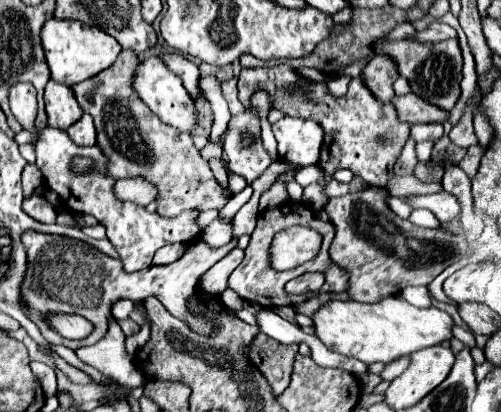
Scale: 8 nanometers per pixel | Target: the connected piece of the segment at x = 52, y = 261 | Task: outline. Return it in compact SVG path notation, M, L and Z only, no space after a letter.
M29 230L23 234L23 244L29 256L29 268L27 268L21 290L29 308L29 316L33 316L33 322L41 328L41 334L51 344L63 344L63 336L47 324L47 316L49 314L77 314L95 326L95 330L87 338L83 338L89 346L99 342L105 336L107 316L111 314L111 306L121 298L145 300L149 296L155 296L159 298L161 304L165 304L165 308L169 308L169 312L173 312L173 316L189 324L193 332L201 336L213 336L213 332L217 330L217 322L213 318L199 316L195 312L191 318L189 300L197 292L195 288L197 276L201 276L201 272L207 272L215 262L227 256L237 246L237 238L231 238L231 242L221 248L211 248L205 240L195 240L195 244L187 246L185 254L173 264L143 268L133 274L123 272L121 260L113 260L101 254L99 250L95 250L93 246L79 240L37 234Z

